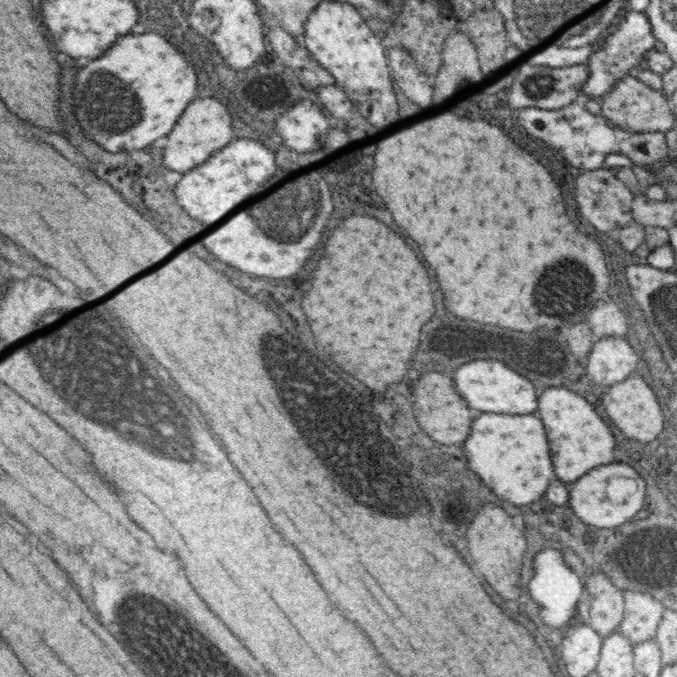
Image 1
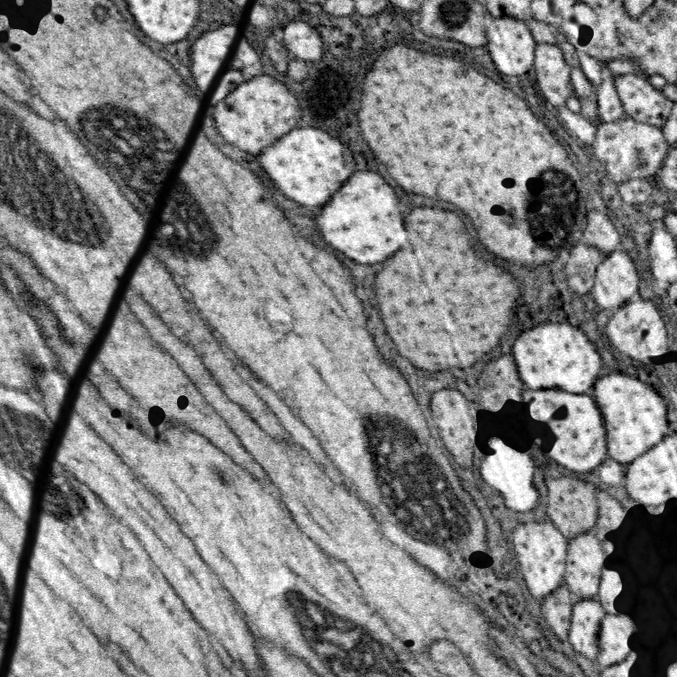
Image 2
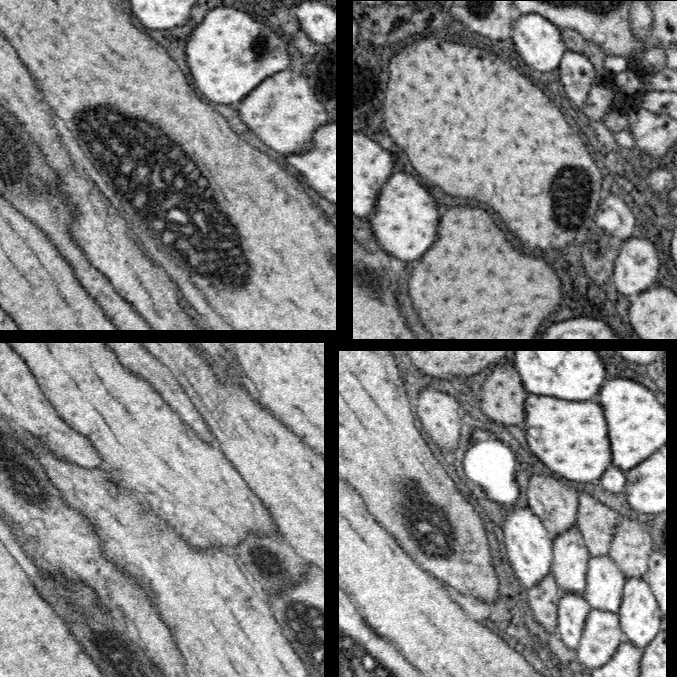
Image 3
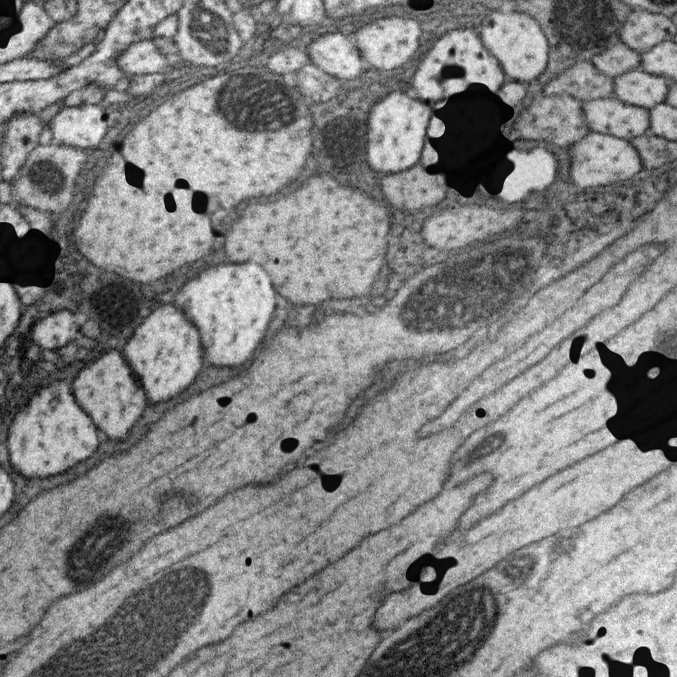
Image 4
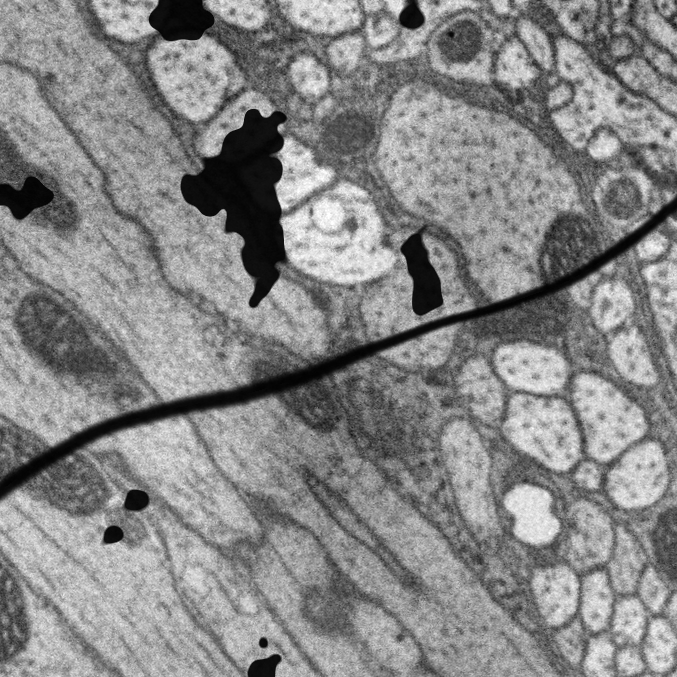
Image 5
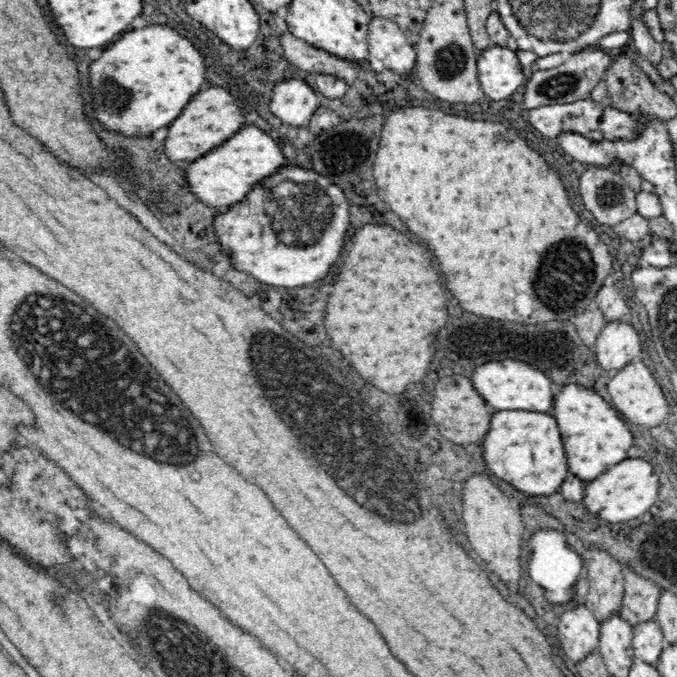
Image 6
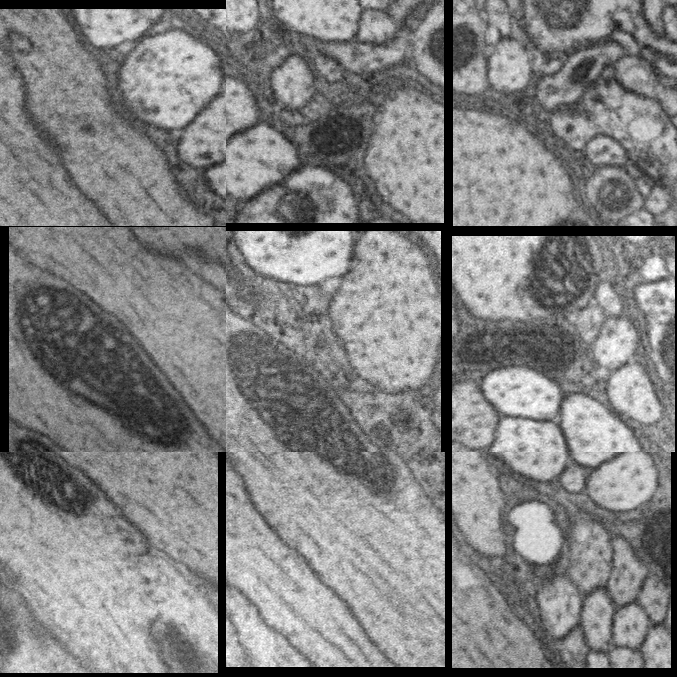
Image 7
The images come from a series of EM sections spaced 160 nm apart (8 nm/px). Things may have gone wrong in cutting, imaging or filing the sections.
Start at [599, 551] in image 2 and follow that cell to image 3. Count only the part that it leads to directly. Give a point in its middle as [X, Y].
[570, 556]

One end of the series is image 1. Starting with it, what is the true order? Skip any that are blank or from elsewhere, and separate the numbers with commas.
1, 6, 7, 5, 4, 2, 3

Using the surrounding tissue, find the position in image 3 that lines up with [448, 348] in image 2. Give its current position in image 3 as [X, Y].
[442, 362]

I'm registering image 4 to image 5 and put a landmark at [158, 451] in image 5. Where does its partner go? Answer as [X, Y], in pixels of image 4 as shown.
[446, 526]

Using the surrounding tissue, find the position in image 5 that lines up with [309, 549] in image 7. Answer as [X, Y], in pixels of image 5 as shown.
[312, 552]

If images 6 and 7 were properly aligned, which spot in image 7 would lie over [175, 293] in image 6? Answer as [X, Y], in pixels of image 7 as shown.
[185, 292]

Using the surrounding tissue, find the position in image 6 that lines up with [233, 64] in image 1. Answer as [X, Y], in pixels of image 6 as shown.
[225, 60]

